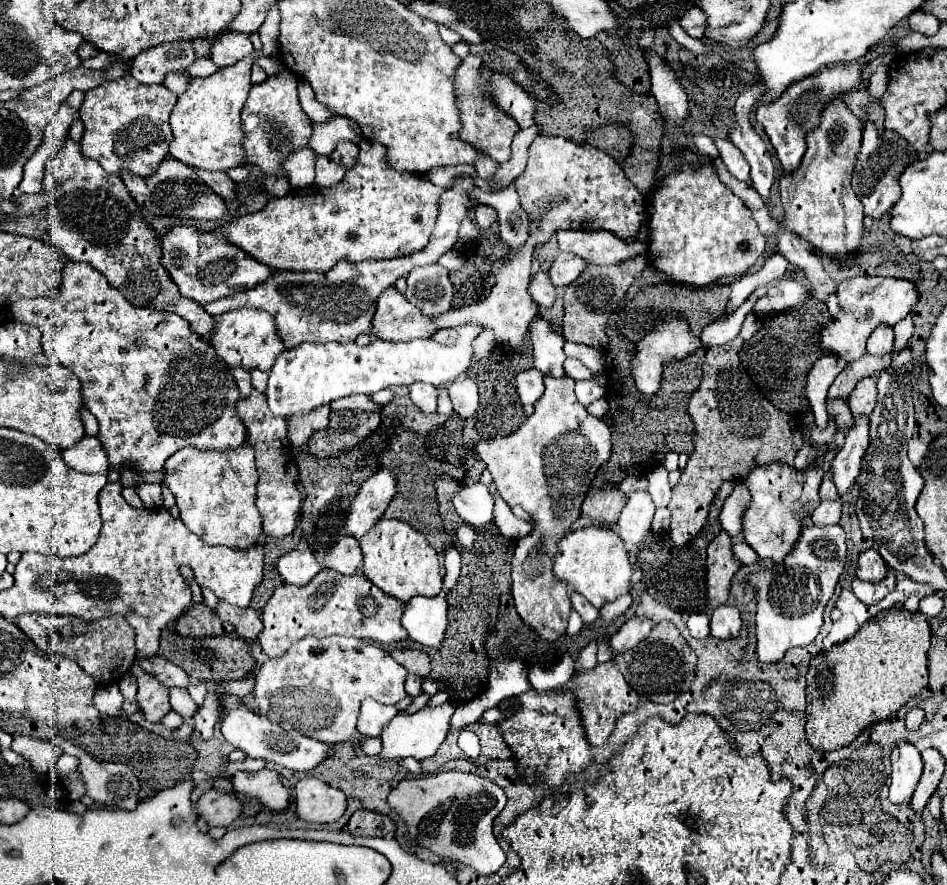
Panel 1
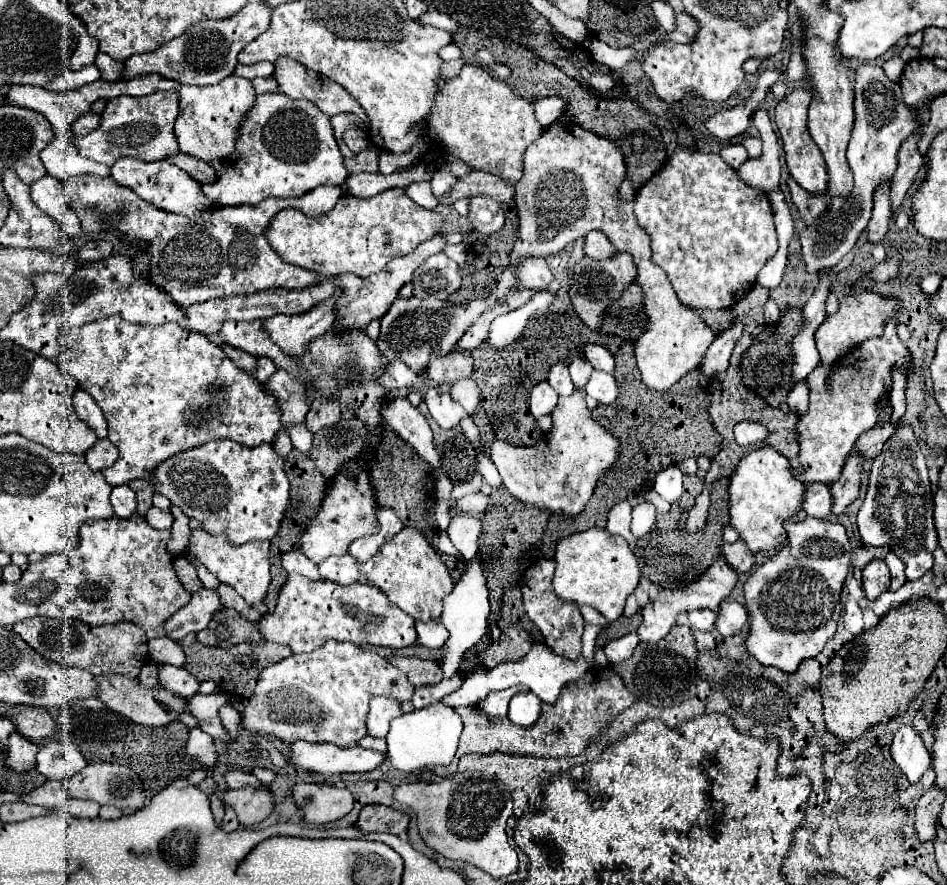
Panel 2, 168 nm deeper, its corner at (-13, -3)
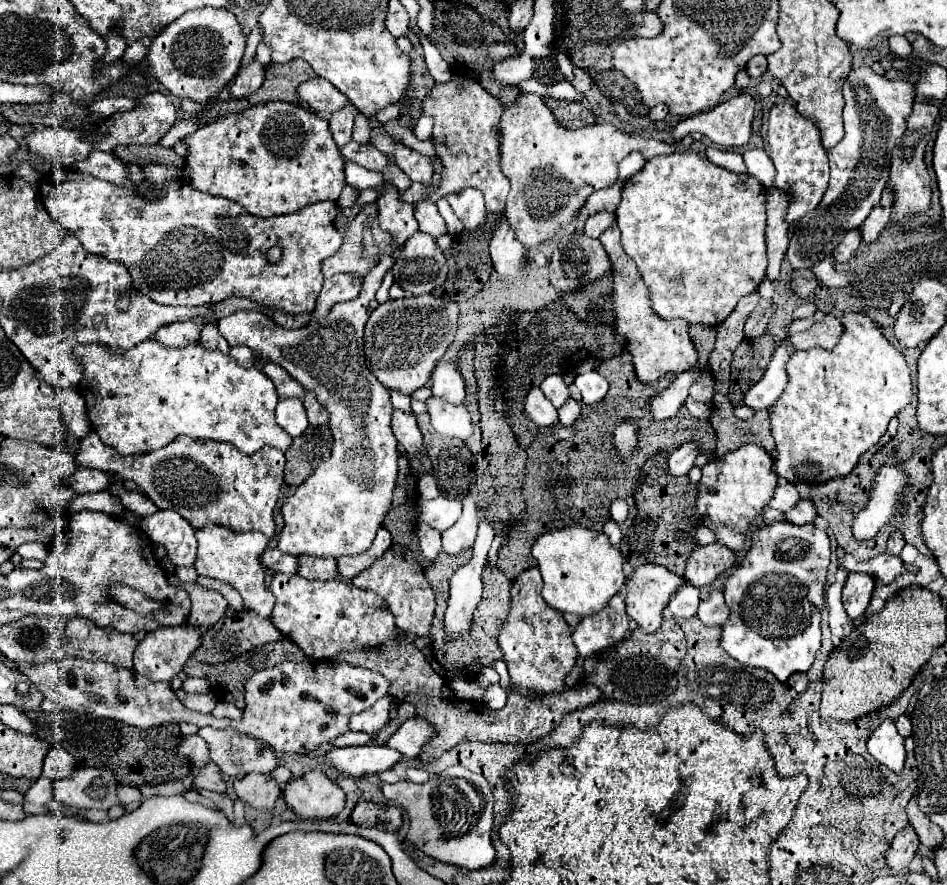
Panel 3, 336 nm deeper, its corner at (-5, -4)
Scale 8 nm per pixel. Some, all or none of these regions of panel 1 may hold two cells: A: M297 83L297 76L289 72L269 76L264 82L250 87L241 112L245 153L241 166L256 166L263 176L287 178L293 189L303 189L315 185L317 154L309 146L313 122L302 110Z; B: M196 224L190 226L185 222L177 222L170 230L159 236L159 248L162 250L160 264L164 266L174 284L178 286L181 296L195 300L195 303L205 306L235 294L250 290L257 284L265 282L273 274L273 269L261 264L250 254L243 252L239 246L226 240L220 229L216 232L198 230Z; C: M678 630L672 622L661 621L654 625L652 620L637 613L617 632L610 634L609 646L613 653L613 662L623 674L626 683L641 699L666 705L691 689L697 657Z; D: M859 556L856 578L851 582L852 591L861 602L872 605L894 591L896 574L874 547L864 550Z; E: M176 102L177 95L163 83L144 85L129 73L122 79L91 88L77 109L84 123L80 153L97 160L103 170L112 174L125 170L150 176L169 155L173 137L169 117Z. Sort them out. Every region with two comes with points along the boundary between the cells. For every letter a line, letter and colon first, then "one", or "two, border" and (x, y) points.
A: two, border (308, 145), (293, 151), (281, 163), (281, 169), (287, 177)
B: one
C: two, border (653, 624), (645, 638), (633, 647), (613, 655)
D: two, border (888, 568), (886, 575), (877, 582), (863, 581), (856, 577)
E: one

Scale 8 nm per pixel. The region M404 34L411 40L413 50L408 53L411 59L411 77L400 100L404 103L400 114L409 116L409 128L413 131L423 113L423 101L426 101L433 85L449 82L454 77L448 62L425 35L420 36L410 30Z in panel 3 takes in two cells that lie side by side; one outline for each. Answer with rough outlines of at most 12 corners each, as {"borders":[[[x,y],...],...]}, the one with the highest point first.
{"borders":[[[404,34],[413,50],[411,77],[400,100],[413,131],[436,80],[427,69],[420,34]],[[425,35],[424,60],[436,83],[449,82],[450,66]]]}

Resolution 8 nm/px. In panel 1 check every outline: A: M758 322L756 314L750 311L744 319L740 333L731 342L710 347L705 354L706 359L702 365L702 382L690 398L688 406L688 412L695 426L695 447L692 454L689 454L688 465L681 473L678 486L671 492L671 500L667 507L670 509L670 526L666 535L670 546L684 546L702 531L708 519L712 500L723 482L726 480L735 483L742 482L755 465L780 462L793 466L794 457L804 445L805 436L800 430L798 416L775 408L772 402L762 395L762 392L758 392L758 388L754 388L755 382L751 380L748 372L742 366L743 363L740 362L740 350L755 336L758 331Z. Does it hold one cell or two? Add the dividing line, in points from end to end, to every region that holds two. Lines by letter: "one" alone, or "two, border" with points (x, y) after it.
A: one

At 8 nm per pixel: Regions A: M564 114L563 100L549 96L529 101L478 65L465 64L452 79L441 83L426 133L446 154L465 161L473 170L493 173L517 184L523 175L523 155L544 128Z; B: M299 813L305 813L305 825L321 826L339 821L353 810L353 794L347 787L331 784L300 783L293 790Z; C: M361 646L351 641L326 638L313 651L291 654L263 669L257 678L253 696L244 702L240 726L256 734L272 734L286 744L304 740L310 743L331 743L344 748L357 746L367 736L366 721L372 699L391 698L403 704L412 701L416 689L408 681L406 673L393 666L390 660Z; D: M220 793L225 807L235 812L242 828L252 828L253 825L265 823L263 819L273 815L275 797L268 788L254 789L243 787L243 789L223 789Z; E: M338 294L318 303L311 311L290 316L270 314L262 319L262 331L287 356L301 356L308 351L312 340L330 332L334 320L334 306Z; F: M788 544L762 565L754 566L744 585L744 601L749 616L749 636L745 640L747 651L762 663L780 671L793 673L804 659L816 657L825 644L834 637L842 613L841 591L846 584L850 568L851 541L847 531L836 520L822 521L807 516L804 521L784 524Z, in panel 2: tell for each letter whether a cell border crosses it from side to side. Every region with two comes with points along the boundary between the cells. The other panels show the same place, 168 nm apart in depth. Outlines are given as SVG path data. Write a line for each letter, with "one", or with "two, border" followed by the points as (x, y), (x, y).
A: two, border (532, 102), (534, 117), (544, 127)
B: one
C: one
D: one
E: one
F: one

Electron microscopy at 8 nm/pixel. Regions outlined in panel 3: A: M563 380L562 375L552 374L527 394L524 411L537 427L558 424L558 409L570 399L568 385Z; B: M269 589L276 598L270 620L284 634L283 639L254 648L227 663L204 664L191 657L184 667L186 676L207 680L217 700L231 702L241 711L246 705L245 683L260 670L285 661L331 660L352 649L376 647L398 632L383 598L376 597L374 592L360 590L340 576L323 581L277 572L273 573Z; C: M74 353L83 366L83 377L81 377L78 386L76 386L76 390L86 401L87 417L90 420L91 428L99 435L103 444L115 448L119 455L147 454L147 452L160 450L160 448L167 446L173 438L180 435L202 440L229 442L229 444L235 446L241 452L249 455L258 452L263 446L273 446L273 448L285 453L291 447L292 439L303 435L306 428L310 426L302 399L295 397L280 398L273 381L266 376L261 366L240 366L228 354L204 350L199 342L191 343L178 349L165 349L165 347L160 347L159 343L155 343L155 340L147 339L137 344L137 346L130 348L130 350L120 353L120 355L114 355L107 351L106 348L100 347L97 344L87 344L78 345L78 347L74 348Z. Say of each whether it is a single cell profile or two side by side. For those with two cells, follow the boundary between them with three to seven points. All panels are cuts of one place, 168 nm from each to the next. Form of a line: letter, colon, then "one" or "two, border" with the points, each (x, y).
A: two, border (540, 387), (542, 393), (557, 409)
B: two, border (284, 637), (286, 636), (292, 640), (308, 658)
C: two, border (280, 398), (275, 407), (275, 420), (292, 438)

